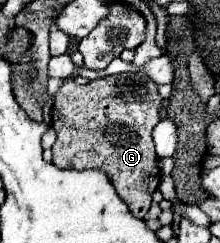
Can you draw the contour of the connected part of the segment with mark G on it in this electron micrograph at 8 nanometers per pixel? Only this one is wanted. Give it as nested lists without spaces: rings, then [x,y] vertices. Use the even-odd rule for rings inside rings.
[[[144,72],[108,76],[92,80],[86,86],[66,78],[54,96],[52,108],[54,130],[58,134],[52,146],[52,164],[58,164],[58,168],[98,168],[106,172],[130,212],[136,218],[144,218],[152,194],[162,180],[152,140],[152,130],[160,122],[160,110],[162,96],[158,94],[158,86]]]

